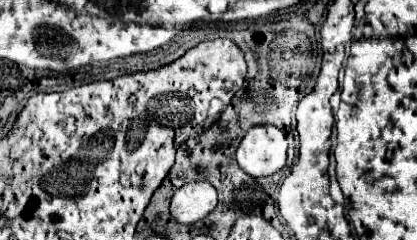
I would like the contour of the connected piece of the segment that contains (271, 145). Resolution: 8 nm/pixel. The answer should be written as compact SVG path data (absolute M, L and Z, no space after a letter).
M271 124L253 126L237 148L241 170L253 178L271 176L287 162L287 136Z

